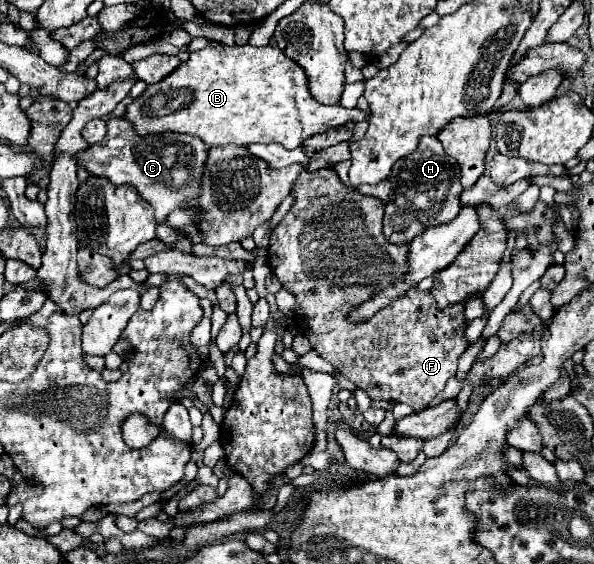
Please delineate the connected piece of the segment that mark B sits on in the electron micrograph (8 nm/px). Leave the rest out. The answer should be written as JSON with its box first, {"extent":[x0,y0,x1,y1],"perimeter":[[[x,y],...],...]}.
{"extent":[124,44,368,150],"perimeter":[[[208,44],[206,48],[192,52],[188,62],[182,62],[176,72],[166,76],[160,84],[148,86],[144,94],[132,100],[126,106],[124,118],[134,126],[138,136],[150,134],[164,134],[164,132],[178,132],[178,134],[194,134],[208,146],[226,146],[226,144],[270,144],[278,142],[284,148],[292,150],[302,146],[308,136],[320,134],[328,128],[344,126],[348,120],[360,122],[368,118],[362,110],[346,110],[342,106],[322,106],[308,96],[306,76],[304,70],[288,60],[284,52],[272,46],[256,48],[256,46],[222,46],[222,44]]]}

